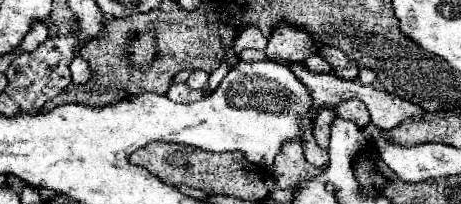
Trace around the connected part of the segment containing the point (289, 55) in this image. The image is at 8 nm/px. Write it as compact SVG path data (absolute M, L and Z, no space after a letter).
M280 24L272 32L268 46L262 50L262 54L264 60L292 64L292 62L302 62L312 54L318 54L318 48L320 44L314 42L314 38L308 32L298 30L294 26Z

